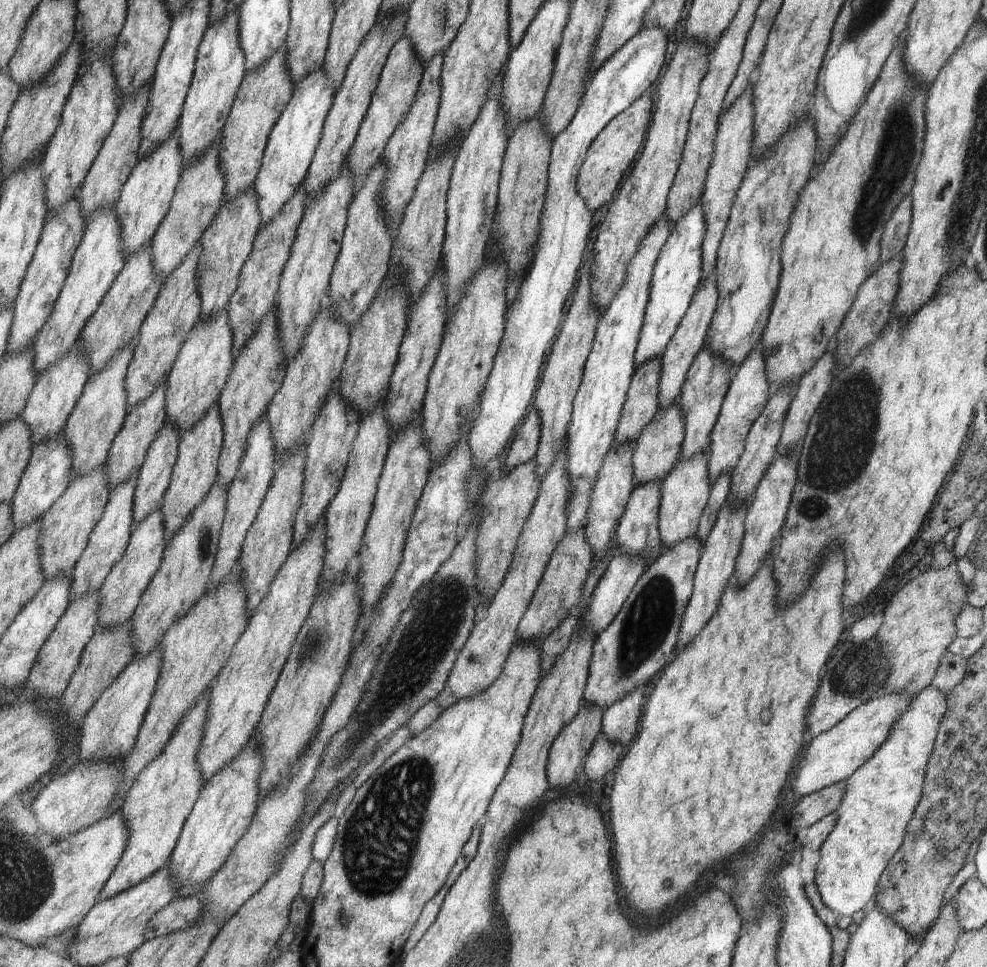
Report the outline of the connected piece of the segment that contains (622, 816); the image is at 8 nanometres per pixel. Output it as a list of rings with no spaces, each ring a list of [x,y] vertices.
[[[831,548],[825,560],[821,560],[821,568],[815,574],[815,580],[811,580],[807,592],[801,596],[799,602],[781,608],[775,612],[775,584],[771,580],[771,566],[773,551],[764,560],[756,572],[757,576],[750,578],[751,582],[742,585],[733,584],[732,580],[726,585],[725,592],[722,593],[720,606],[717,616],[709,620],[709,628],[697,636],[693,644],[688,644],[684,651],[679,652],[681,656],[668,664],[669,668],[663,670],[665,676],[659,677],[659,682],[654,686],[655,692],[652,692],[649,698],[648,707],[645,709],[644,723],[641,724],[641,730],[638,732],[637,740],[634,740],[627,748],[624,758],[620,760],[615,771],[615,786],[611,794],[611,824],[613,824],[613,836],[615,836],[615,862],[617,862],[617,876],[619,882],[625,886],[627,900],[635,902],[629,904],[635,912],[641,916],[651,916],[651,914],[661,914],[669,904],[677,902],[681,896],[685,896],[695,884],[697,878],[705,870],[713,870],[721,860],[733,856],[739,848],[743,848],[749,840],[761,832],[761,828],[767,824],[771,814],[775,812],[777,806],[777,796],[781,788],[788,784],[795,764],[801,756],[805,746],[803,743],[803,732],[805,728],[805,718],[812,698],[817,690],[819,682],[819,670],[829,658],[829,652],[839,640],[841,634],[841,584],[843,584],[843,554],[837,548]]]

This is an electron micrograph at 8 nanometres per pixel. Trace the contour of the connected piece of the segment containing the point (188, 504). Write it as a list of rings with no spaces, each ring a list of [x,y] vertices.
[[[219,402],[208,410],[206,417],[187,431],[180,440],[180,459],[172,472],[172,483],[164,496],[162,513],[168,542],[183,528],[192,512],[208,498],[217,484],[220,456],[224,446],[224,424]]]

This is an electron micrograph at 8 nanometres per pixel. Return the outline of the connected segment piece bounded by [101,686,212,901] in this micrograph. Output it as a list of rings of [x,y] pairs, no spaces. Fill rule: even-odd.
[[[210,686],[210,690],[207,693],[204,693],[204,698],[200,700],[200,703],[192,708],[192,711],[188,714],[183,723],[180,724],[176,734],[173,735],[172,740],[165,747],[165,750],[161,753],[161,756],[158,756],[157,760],[154,760],[138,777],[136,784],[132,788],[131,791],[128,792],[128,798],[124,802],[124,806],[122,807],[122,815],[124,816],[124,821],[126,822],[126,827],[128,828],[128,842],[126,844],[126,849],[124,855],[121,857],[121,862],[119,866],[116,868],[116,871],[113,872],[112,877],[109,879],[109,884],[105,885],[105,892],[101,894],[101,900],[112,899],[117,895],[120,895],[122,892],[128,891],[130,888],[136,887],[138,884],[144,882],[144,880],[149,879],[153,875],[156,874],[157,871],[160,871],[165,865],[170,862],[171,855],[173,851],[176,850],[177,843],[179,842],[181,833],[184,830],[185,823],[187,822],[189,815],[192,814],[194,807],[196,806],[197,800],[200,799],[201,789],[204,787],[204,780],[202,779],[202,772],[200,771],[200,766],[198,765],[198,760],[196,759],[202,738],[204,737],[204,728],[205,721],[207,720],[208,713],[208,704],[210,699],[210,692],[212,688]]]

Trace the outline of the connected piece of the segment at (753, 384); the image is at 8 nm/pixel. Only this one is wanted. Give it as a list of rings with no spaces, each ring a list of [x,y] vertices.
[[[758,343],[748,358],[732,372],[728,392],[721,403],[716,424],[712,427],[711,446],[707,450],[708,479],[711,485],[722,473],[731,472],[732,468],[739,462],[740,456],[744,452],[747,434],[751,430],[752,424],[760,416],[768,395],[771,394],[772,388],[766,381],[764,360],[760,352],[760,344]]]

